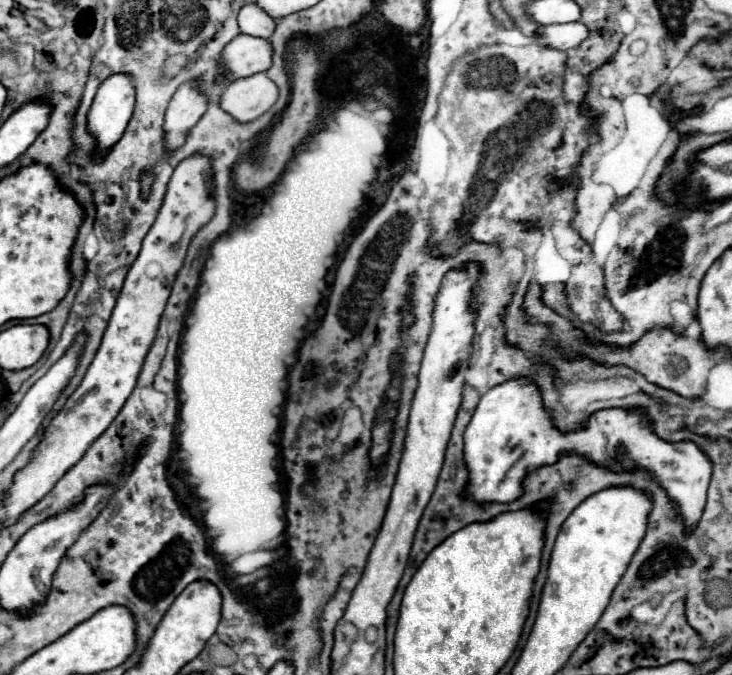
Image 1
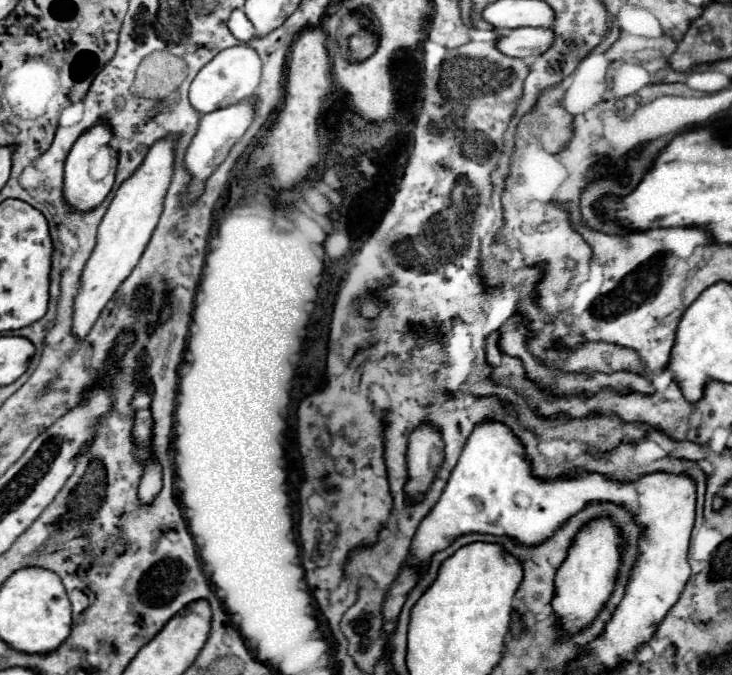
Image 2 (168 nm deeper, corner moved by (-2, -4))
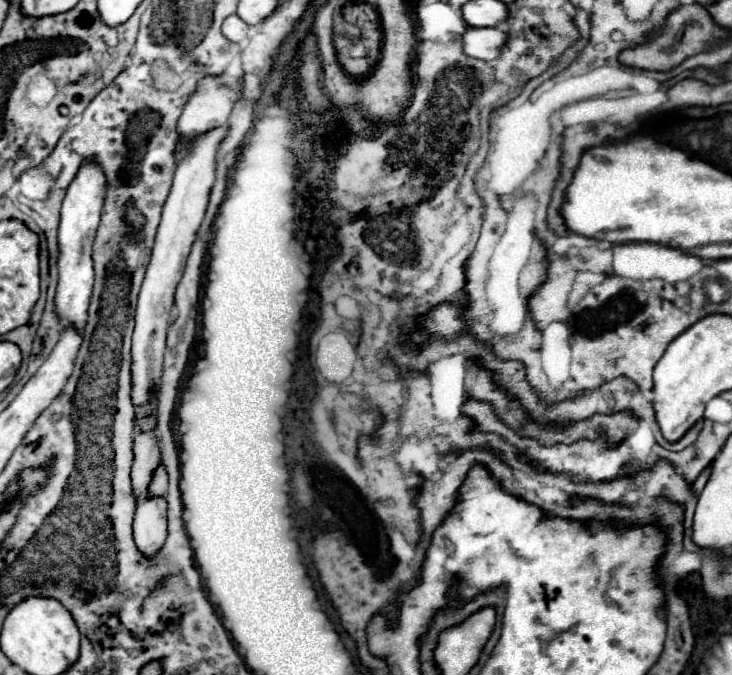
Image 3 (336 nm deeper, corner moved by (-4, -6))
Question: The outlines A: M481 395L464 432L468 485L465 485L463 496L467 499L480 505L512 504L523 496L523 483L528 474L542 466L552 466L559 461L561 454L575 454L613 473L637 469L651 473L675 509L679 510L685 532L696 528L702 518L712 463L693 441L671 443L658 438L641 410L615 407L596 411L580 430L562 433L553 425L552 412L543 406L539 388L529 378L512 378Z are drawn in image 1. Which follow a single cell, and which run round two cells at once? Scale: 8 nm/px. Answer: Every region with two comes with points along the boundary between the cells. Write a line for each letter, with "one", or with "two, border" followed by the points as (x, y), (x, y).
A: one

